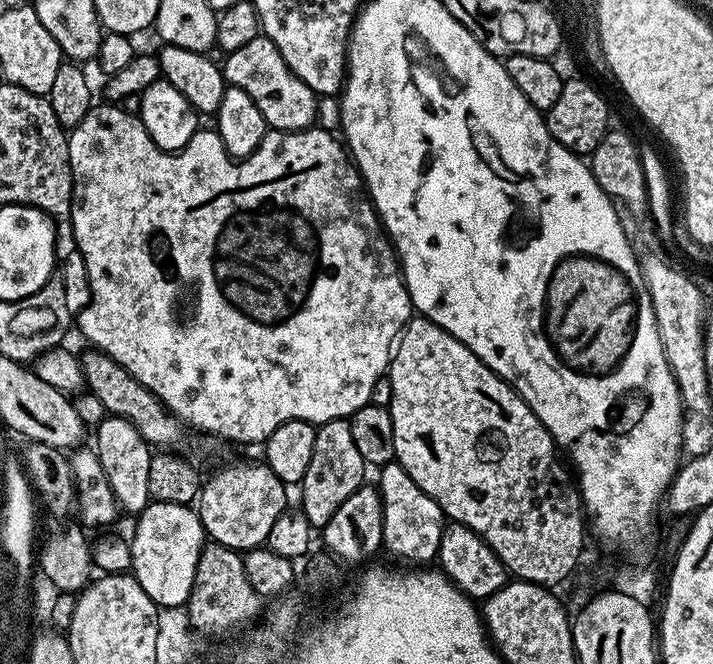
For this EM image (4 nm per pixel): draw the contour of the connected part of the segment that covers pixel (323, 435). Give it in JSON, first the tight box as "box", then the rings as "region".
{"box":[299,419,366,530],"region":[[[347,419],[331,420],[319,425],[314,438],[314,454],[310,458],[310,467],[304,475],[304,483],[299,485],[302,510],[306,518],[312,523],[313,529],[323,530],[334,518],[338,506],[350,498],[365,483],[366,465],[362,454],[358,454],[354,438],[350,434]]]}

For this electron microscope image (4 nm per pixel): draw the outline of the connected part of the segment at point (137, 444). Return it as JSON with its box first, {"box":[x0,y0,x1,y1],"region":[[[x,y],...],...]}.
{"box":[94,415,153,514],"region":[[[105,415],[100,424],[95,425],[96,444],[94,451],[100,459],[102,470],[109,479],[110,488],[114,492],[119,507],[126,513],[139,514],[152,500],[149,487],[150,462],[153,456],[153,449],[138,434],[136,427],[121,416]]]}

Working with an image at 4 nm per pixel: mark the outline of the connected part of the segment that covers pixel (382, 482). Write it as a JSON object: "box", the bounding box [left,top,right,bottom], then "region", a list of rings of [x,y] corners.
{"box":[378,463,446,566],"region":[[[398,463],[385,464],[379,469],[378,487],[384,498],[384,517],[382,518],[383,551],[389,552],[396,560],[409,560],[409,565],[424,566],[427,560],[436,560],[436,551],[444,533],[446,517],[444,511],[406,474]]]}

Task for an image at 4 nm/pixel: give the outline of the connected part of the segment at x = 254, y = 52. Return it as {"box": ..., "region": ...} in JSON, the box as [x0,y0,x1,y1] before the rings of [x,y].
{"box":[222,34,318,132],"region":[[[261,34],[254,42],[246,42],[239,50],[227,53],[223,57],[222,67],[225,81],[238,90],[246,90],[254,98],[262,118],[266,118],[269,129],[278,132],[300,132],[311,128],[318,120],[318,97],[286,66],[278,46],[270,38]]]}

